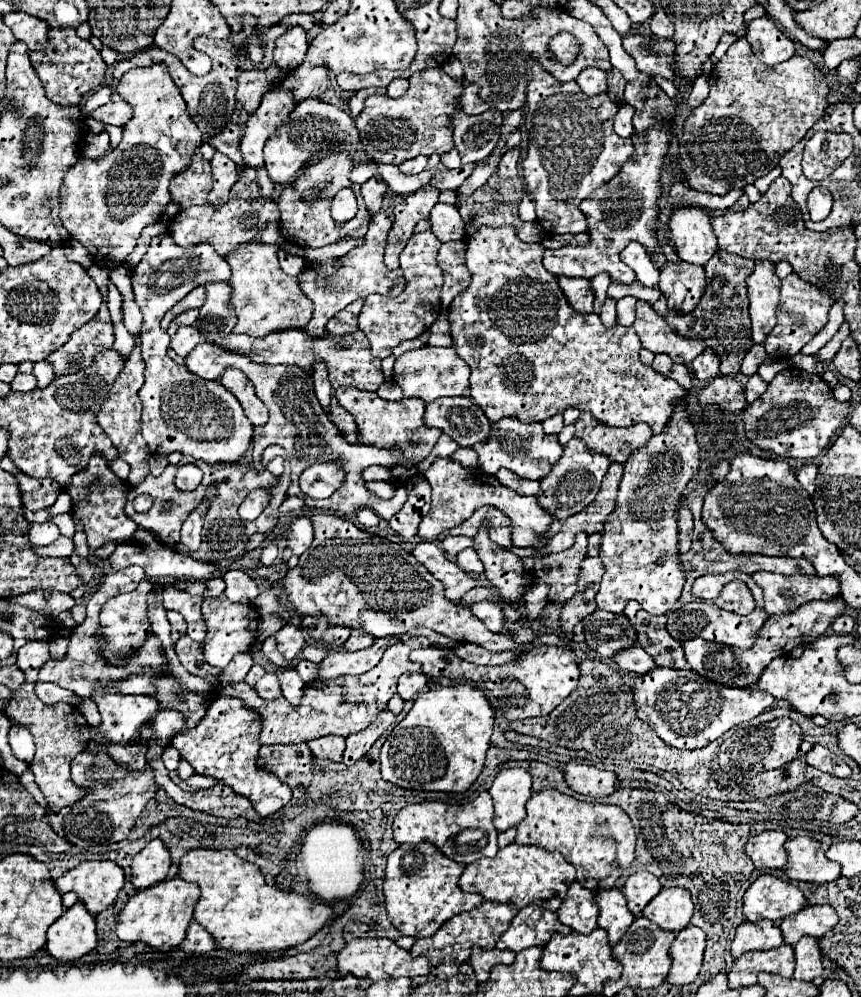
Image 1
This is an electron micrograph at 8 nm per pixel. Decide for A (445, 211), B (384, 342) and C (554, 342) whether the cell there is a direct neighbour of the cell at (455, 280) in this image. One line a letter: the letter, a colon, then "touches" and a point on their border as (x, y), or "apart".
A: touches (452, 240)
B: touches (442, 274)
C: touches (466, 268)

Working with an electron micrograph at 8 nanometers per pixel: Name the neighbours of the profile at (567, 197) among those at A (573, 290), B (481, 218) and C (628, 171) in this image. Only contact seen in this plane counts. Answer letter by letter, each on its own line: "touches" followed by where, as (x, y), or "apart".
A: apart
B: touches (541, 227)
C: touches (604, 184)

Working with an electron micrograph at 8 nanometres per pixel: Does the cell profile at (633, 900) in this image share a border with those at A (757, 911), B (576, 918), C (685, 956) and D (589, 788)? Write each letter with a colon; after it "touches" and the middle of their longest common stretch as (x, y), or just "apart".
A: apart
B: apart
C: apart
D: apart

